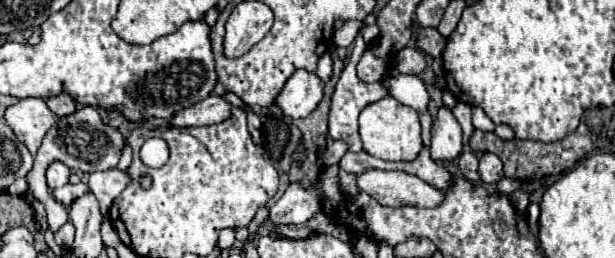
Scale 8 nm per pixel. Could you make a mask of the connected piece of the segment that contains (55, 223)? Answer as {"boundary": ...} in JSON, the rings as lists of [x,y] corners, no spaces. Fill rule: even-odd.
{"boundary":[[[82,107],[76,109],[74,115],[66,115],[56,121],[54,127],[46,133],[42,147],[34,155],[34,167],[28,171],[26,181],[28,181],[28,191],[45,205],[48,227],[52,231],[58,231],[66,221],[68,221],[68,211],[56,203],[52,194],[48,192],[46,181],[46,169],[52,161],[62,161],[66,163],[72,171],[84,171],[84,173],[94,173],[94,171],[106,171],[118,165],[120,153],[124,147],[124,139],[118,129],[106,125],[98,113],[96,107]]]}

